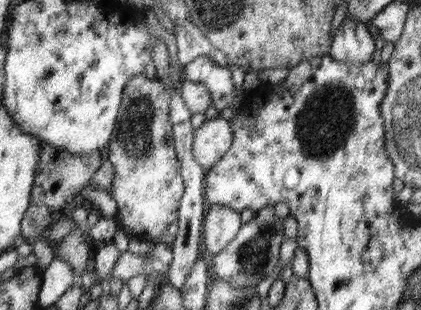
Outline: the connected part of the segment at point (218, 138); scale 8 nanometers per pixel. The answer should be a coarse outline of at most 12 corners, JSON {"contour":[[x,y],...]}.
{"contour":[[205,119],[194,130],[192,153],[205,170],[234,143],[231,123]]}

